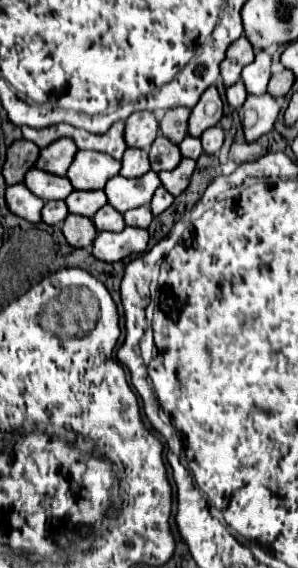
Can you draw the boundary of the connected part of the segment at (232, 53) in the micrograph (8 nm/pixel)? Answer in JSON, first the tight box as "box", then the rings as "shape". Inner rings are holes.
{"box":[220,36,256,86],"shape":[[[240,36],[238,40],[234,40],[226,52],[226,58],[220,64],[220,74],[222,80],[228,86],[232,86],[236,80],[240,80],[240,72],[244,66],[248,66],[254,60],[256,52],[252,48],[252,44],[248,44],[246,36]]]}

